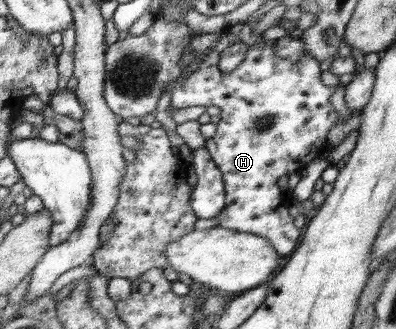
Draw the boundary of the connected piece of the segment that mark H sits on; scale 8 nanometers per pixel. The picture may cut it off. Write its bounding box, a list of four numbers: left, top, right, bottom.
[164,24,345,256]

